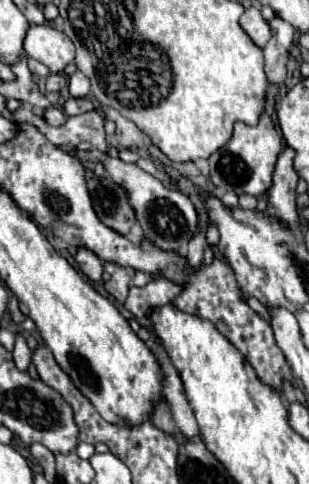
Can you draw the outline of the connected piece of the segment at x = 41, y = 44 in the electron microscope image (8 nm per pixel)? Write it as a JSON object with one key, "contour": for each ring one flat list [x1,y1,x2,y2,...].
{"contour":[[49,24,31,26,23,50,27,56,43,62,51,72,63,72,63,68,75,58,73,42,65,32,59,32]]}

